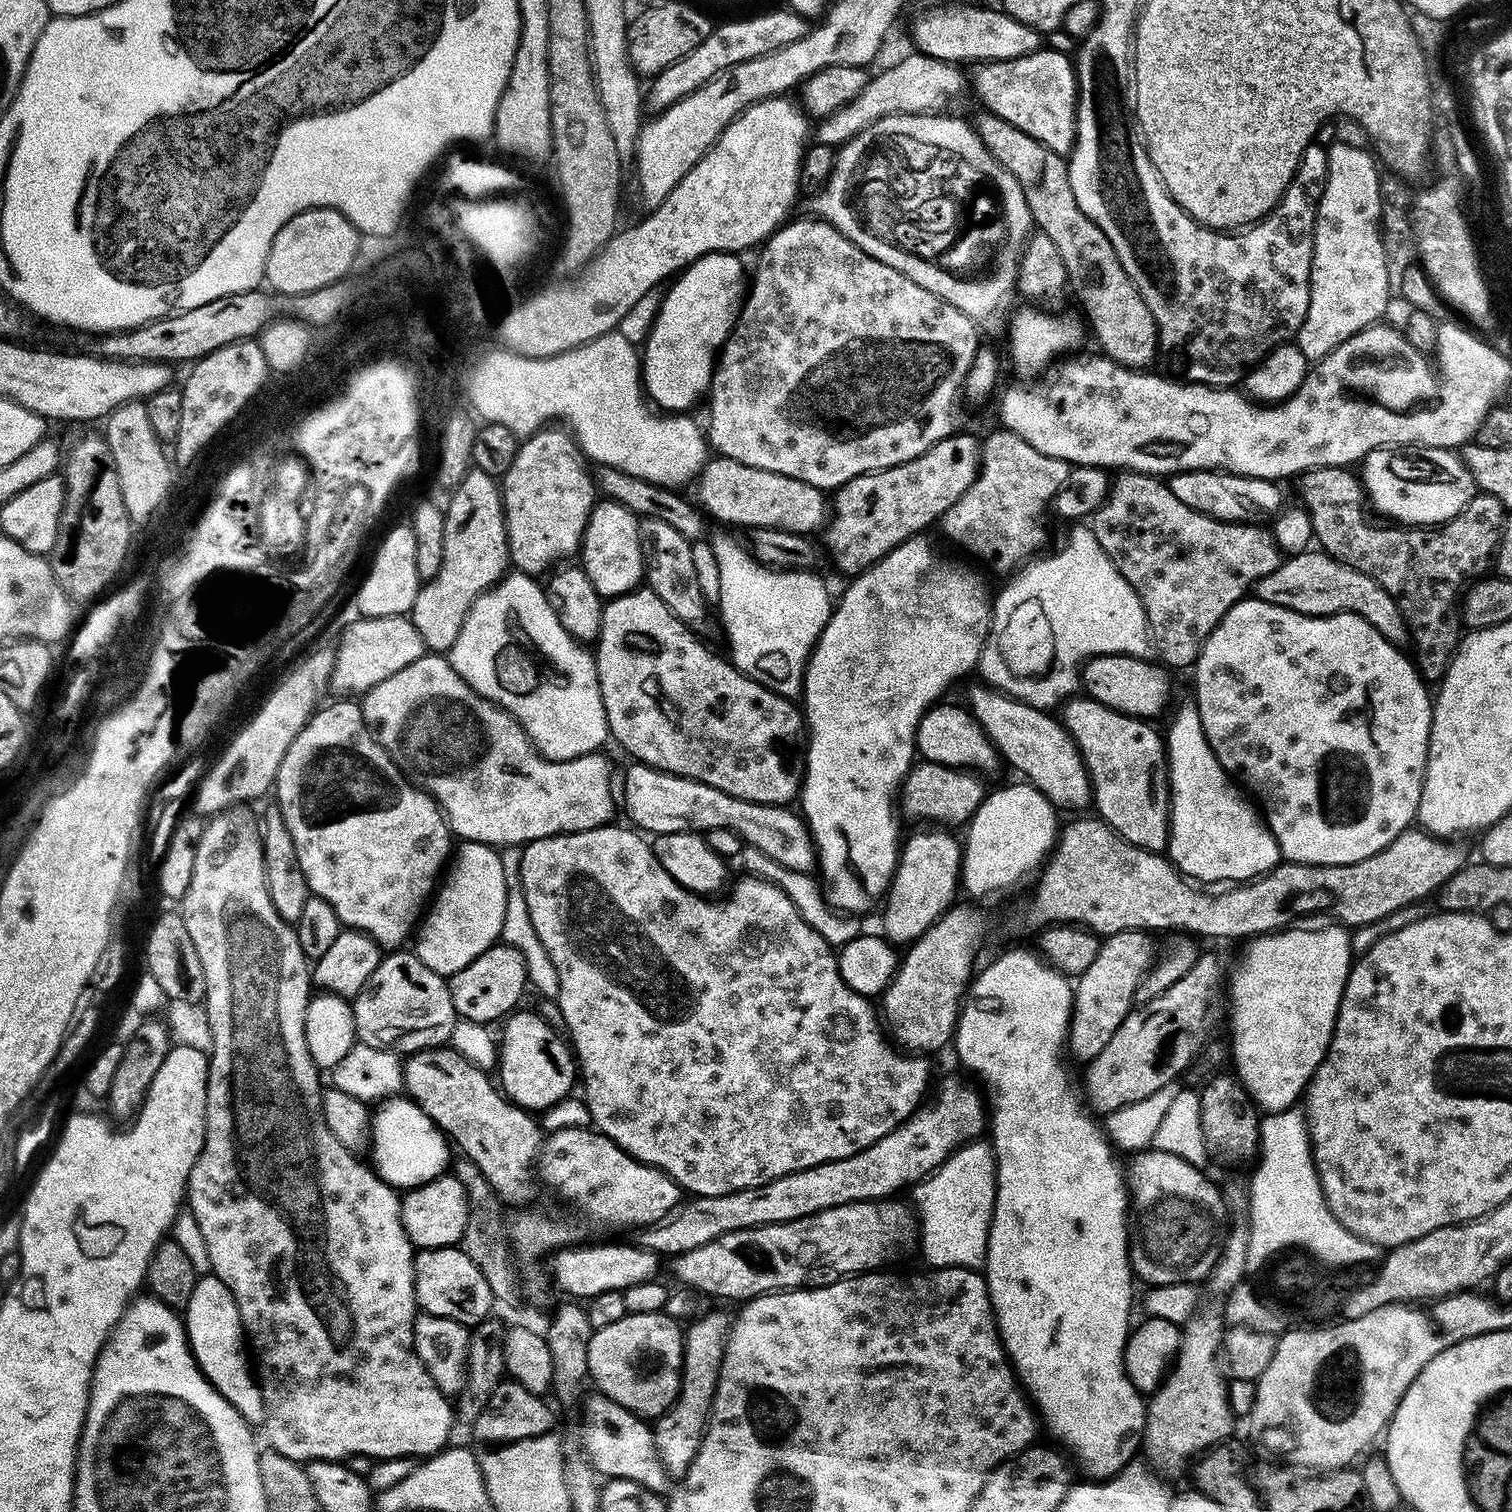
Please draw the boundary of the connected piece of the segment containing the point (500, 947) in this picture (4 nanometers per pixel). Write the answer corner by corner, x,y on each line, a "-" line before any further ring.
497,942
475,956
465,968
458,969
450,978
448,989
459,1019
488,1026
491,1020
503,1021
519,1005
516,1003
521,1003
524,984
527,982
524,955
508,944

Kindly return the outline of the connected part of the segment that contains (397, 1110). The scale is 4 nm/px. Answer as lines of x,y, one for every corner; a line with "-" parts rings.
397,1094
377,1108
371,1117
370,1164
380,1179
397,1190
407,1190
437,1180
449,1171
450,1141
415,1100

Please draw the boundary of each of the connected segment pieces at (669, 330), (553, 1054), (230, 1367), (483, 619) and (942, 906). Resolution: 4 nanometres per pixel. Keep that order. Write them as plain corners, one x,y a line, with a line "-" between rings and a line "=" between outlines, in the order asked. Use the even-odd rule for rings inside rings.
710,252
693,260
671,281
672,289
664,296
648,345
642,348
642,387
657,409
668,414
687,413
687,408
709,391
714,353
735,328
746,296
746,276
744,280
739,259
736,254
-
684,332
696,340
684,340
=
516,1010
503,1021
504,1037
498,1040
498,1084
505,1096
519,1108
529,1110
547,1110
553,1108
559,1100
565,1099
572,1088
572,1083
578,1080
578,1065
562,1036
555,1032
535,1011
520,1012
=
201,1275
194,1286
194,1294
190,1294
187,1308
183,1309
182,1319
192,1353
204,1375
232,1403
238,1414
242,1414
245,1422
253,1426
263,1425
264,1399
253,1369
252,1372
248,1369
250,1356
246,1351
246,1333
234,1294
230,1294
230,1290
218,1277
=
512,570
507,573
499,582
492,585
491,588
480,593
472,602
464,621
460,626
460,633
456,641
452,643
451,648
446,653
446,658
452,665
452,669
462,677
464,681
471,686
477,696
485,696
494,704
499,704
505,712
512,713
516,717
516,721
523,726
525,734
532,741
537,752
546,760
573,760
579,756
584,756
587,752
595,752
603,749
605,746
604,739
609,739
608,719
606,718
606,710
602,702
602,694
600,693
600,683
596,677
596,666
594,656
591,651
588,652
587,647
581,646
577,640
566,631
562,626
557,609
548,605
548,600
544,597
545,589
536,585
537,581
525,572
=
924,826
921,832
916,832
912,837
905,839
903,841
900,854
898,857
898,863
896,865
896,873
892,875
892,882
888,885
888,890
886,893
886,901
888,900
888,905
884,908
884,929
882,929
882,935
885,940
891,942
896,946
907,946
912,943
913,940
917,940
919,936
930,927
931,924
935,922
935,920
941,916
943,912
945,912
948,908
951,908
954,901
957,899
956,896
956,888
958,892
958,885
962,880
962,844
958,839
955,840
954,837
951,836
949,829
944,826

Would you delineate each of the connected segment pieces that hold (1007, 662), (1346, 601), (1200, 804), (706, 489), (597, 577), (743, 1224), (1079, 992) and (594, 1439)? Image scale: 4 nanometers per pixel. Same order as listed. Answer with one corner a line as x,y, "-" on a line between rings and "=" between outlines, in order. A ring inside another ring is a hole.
1091,527
1076,528
1068,536
1068,541
1064,544
1064,549
1061,552
1056,552
1053,556
1048,556
1045,560
1031,561
1032,569
1028,572
1028,580
1032,585
1028,588
1028,593
1025,596
1020,596
1017,600
1012,600
1009,604
996,604
994,615
990,621
988,636
984,640
984,645
980,651
980,662
978,665
978,673
987,687
1003,693
1006,696
1011,696
1012,699
1020,701
1022,704
1028,704
1032,708
1041,710
1052,710
1052,707
1063,705
1069,698
1077,695
1077,690
1081,687
1081,665
1094,656
1138,656
1141,658
1147,657
1150,652
1150,633
1148,631
1148,619
1144,613
1144,607
1140,601
1140,595
1133,590
1126,578
1122,578
1122,574
1118,574
1118,570
1110,562
1110,558
1100,548
1100,543
1097,542
1095,534
=
1312,551
1297,552
1281,559
1275,570
1256,581
1255,599
1307,616
1333,616
1339,612
1352,612
1370,622
1370,626
1374,626
1374,630
1378,630
1378,634
1386,637
1391,644
1404,646
1404,643
1409,643
1408,623
1404,621
1404,615
1390,593
1382,590
1374,578
1354,570
1327,552
=
1189,705
1178,709
1172,716
1168,736
1166,732
1166,759
1170,789
1170,823
1166,856
1183,877
1197,876
1208,884
1216,884
1219,880
1248,882
1271,872
1281,863
1280,847
1263,815
1255,807
1252,809
1240,797
1241,789
1233,783
1216,755
1212,753
1199,713
1193,711
=
709,459
698,477
699,484
699,503
705,513
713,512
726,524
741,524
751,530
809,534
819,526
820,519
822,524
830,508
829,501
824,501
825,493
814,485
770,470
746,466
737,460
=
601,499
593,506
582,541
583,570
602,598
625,596
627,592
636,591
645,579
646,571
640,540
641,521
616,499
607,499
=
960,1076
946,1077
937,1086
936,1097
932,1101
921,1103
890,1134
878,1138
874,1146
866,1146
866,1150
850,1154
850,1158
786,1174
762,1186
750,1186
721,1196
689,1199
689,1204
681,1203
660,1223
639,1229
639,1247
671,1258
686,1254
686,1250
698,1250
698,1246
706,1246
706,1242
714,1242
714,1238
722,1238
722,1234
730,1234
734,1230
790,1222
843,1204
895,1197
903,1188
911,1189
931,1176
957,1148
975,1141
983,1128
985,1131
986,1100
980,1097
981,1089
973,1084
=
1126,931
1103,937
1098,956
1082,975
1075,977
1072,993
1072,1015
1068,1022
1066,1048
1073,1052
1081,1062
1093,1060
1110,1042
1114,1030
1134,1007
1136,987
1140,977
1153,963
1152,940
1147,931
=
592,1394
582,1404
584,1425
580,1428
582,1452
601,1477
626,1478
638,1482
650,1490
661,1494
667,1493
669,1477
656,1453
656,1438
651,1427
648,1428
641,1417
630,1410
618,1406
609,1396

